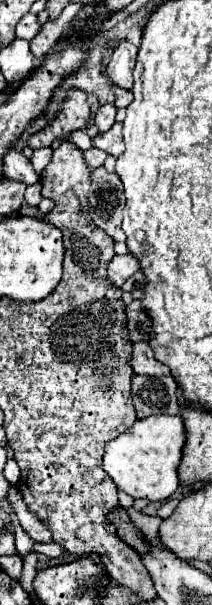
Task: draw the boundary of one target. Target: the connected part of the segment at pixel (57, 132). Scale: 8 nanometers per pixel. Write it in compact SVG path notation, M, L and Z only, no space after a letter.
M78 89L68 91L68 99L64 101L64 111L40 133L32 135L28 145L30 149L50 147L54 141L70 141L70 133L78 129L86 129L90 121L90 105L86 101L86 93Z

